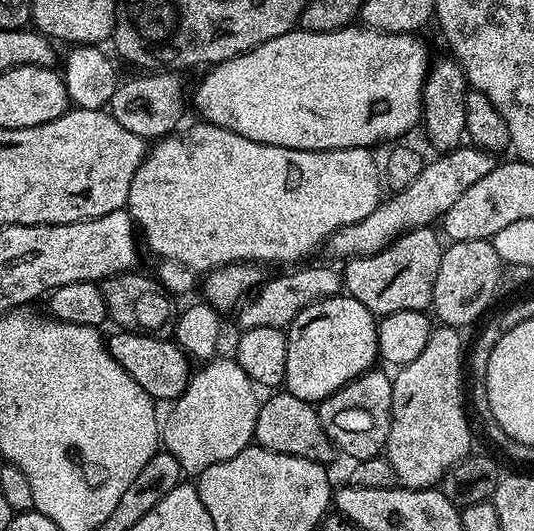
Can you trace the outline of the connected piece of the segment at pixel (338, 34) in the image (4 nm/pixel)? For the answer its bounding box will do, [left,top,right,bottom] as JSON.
[195,24,428,150]

